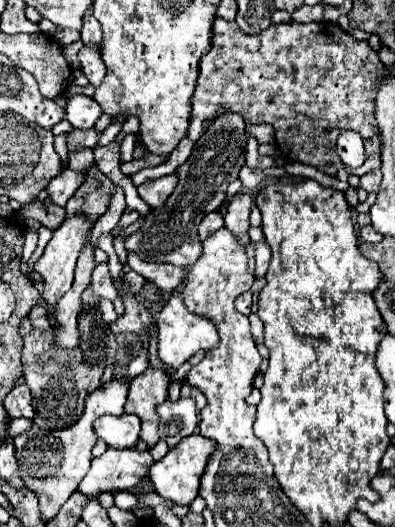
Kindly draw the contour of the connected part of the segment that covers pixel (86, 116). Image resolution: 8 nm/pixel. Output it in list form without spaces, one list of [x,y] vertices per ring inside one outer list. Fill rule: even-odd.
[[[76,94],[68,98],[66,118],[74,128],[92,128],[100,118],[100,114],[102,114],[102,108],[94,98],[84,94]]]

